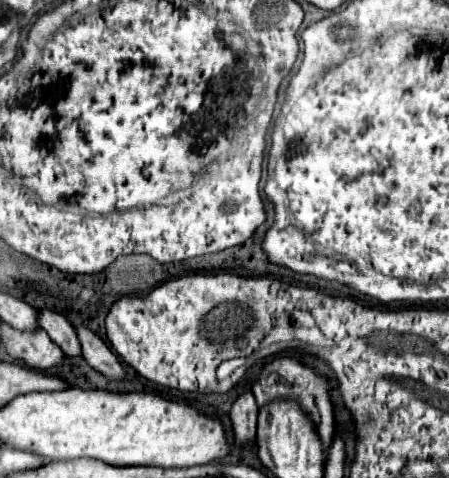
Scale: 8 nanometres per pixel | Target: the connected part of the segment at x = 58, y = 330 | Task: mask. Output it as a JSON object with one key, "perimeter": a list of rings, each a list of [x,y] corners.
{"perimeter":[[[40,309],[36,315],[38,325],[48,333],[48,337],[66,353],[66,355],[78,355],[80,357],[80,343],[76,339],[74,327],[56,311]]]}

